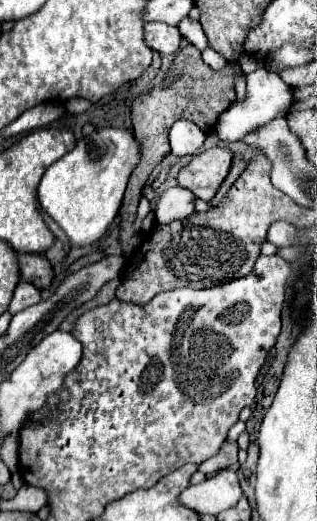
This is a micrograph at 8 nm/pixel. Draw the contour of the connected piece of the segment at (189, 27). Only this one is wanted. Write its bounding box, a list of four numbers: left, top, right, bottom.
[179,16,209,51]

